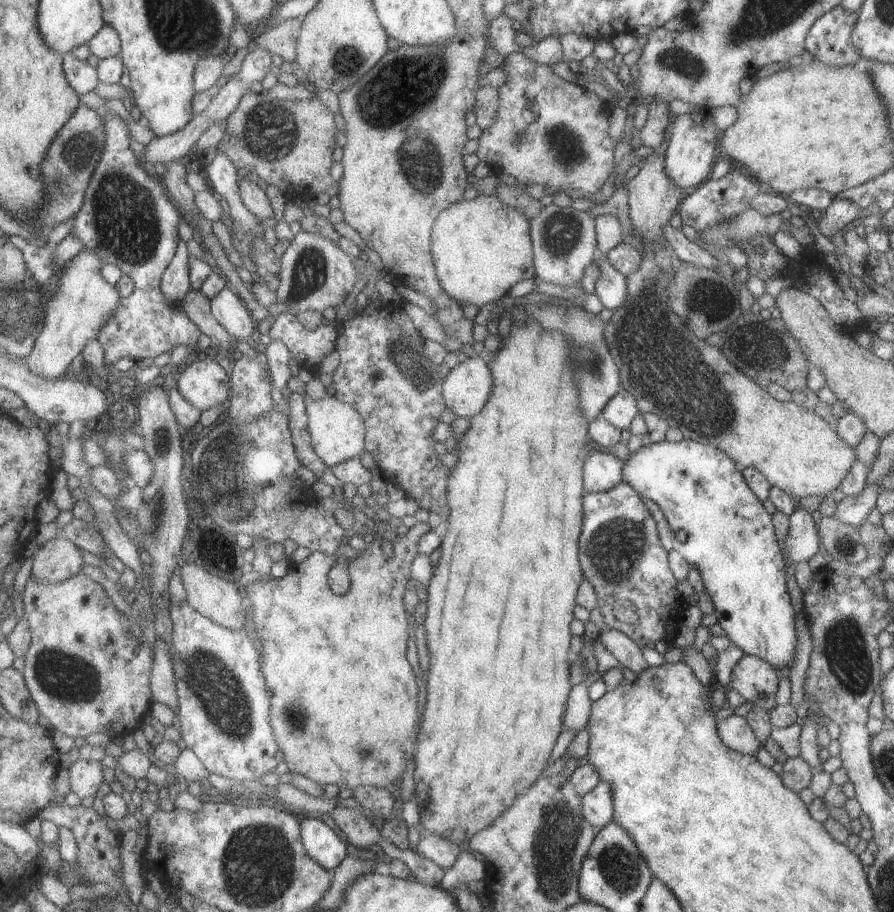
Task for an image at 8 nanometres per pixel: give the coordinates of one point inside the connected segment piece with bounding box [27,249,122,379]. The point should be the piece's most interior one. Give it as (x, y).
(85, 301)

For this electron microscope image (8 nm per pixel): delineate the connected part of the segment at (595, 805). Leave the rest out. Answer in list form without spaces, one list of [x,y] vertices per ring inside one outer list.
[[[599,781],[582,796],[582,813],[586,821],[596,830],[612,821],[612,794],[609,783]]]

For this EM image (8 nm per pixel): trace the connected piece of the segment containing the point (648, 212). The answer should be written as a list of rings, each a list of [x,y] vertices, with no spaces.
[[[654,155],[648,156],[647,159],[641,158],[638,166],[630,174],[626,183],[627,202],[629,220],[632,226],[632,232],[640,239],[642,249],[640,256],[642,257],[637,270],[631,272],[630,275],[624,277],[626,286],[626,295],[624,301],[618,307],[612,310],[611,317],[605,321],[605,328],[602,334],[605,336],[606,345],[610,349],[611,356],[614,357],[614,363],[618,367],[619,380],[621,388],[629,393],[636,400],[636,407],[639,413],[653,413],[661,420],[661,425],[669,428],[677,428],[680,430],[683,439],[691,439],[692,441],[711,445],[723,451],[739,468],[753,467],[756,468],[767,480],[771,487],[779,487],[783,492],[795,498],[803,498],[807,496],[819,495],[825,497],[838,488],[840,480],[843,480],[845,473],[850,470],[852,462],[856,459],[854,448],[845,444],[838,434],[832,429],[820,416],[815,414],[811,409],[801,408],[793,401],[778,401],[774,399],[767,391],[762,389],[756,382],[753,382],[748,376],[745,376],[736,366],[733,366],[727,357],[722,353],[722,350],[715,345],[708,345],[703,339],[697,340],[691,334],[691,331],[686,327],[677,314],[672,311],[670,302],[668,301],[668,287],[670,281],[676,274],[675,254],[670,243],[664,237],[662,228],[669,223],[669,218],[673,216],[673,212],[677,211],[680,205],[680,200],[683,197],[681,191],[667,178],[663,168],[663,156],[657,157]]]

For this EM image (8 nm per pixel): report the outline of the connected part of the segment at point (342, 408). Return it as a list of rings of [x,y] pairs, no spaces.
[[[336,395],[319,401],[308,399],[307,406],[314,449],[330,468],[361,456],[366,449],[367,425],[364,416],[354,406],[339,400]]]

